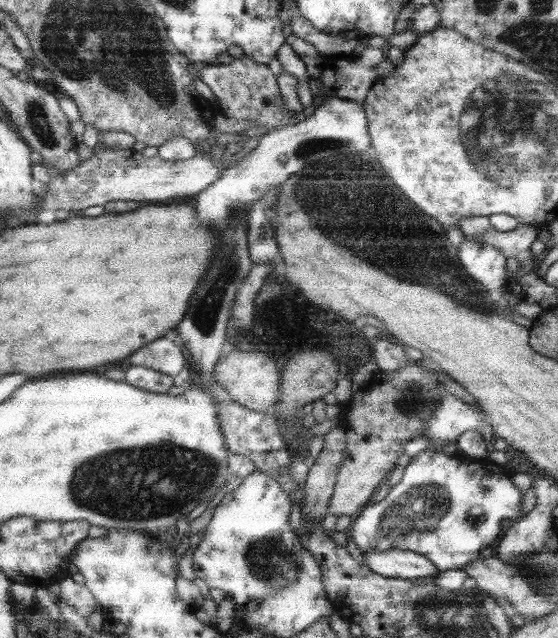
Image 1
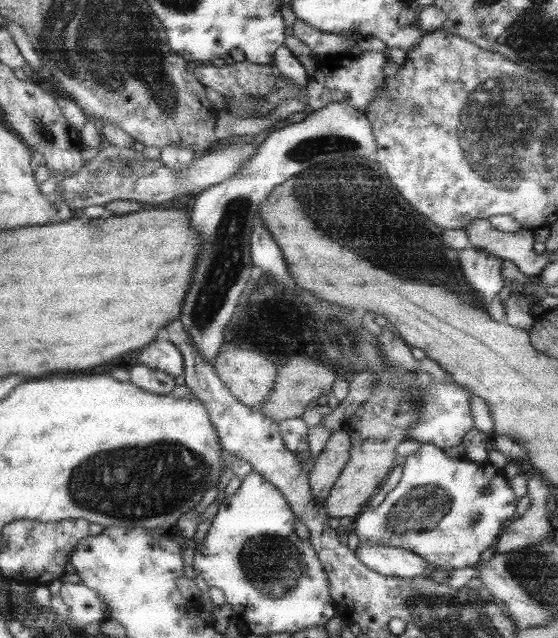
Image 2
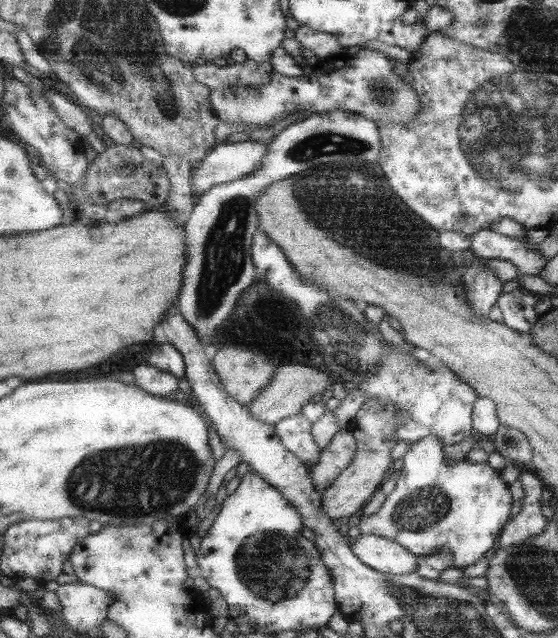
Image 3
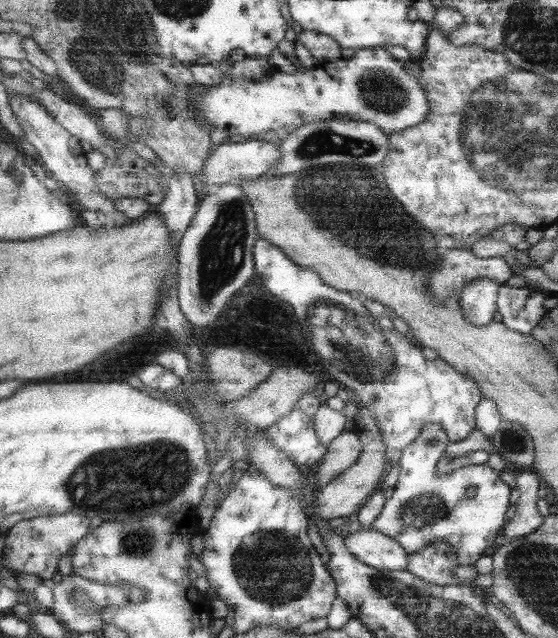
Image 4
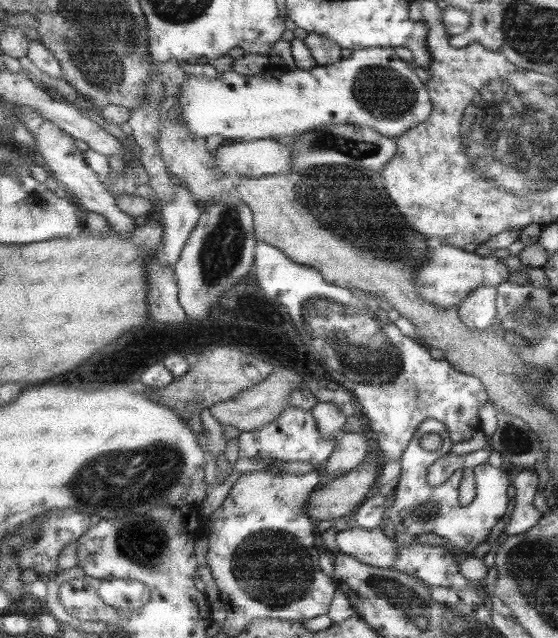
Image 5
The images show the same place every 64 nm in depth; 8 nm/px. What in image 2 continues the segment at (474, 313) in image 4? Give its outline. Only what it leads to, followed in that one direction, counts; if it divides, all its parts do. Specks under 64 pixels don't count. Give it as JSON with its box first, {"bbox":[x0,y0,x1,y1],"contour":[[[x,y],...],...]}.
{"bbox":[459,247,505,306],"contour":[[[466,247],[459,252],[459,256],[467,282],[479,295],[480,305],[486,306],[505,285],[499,272],[504,261],[475,247]]]}

